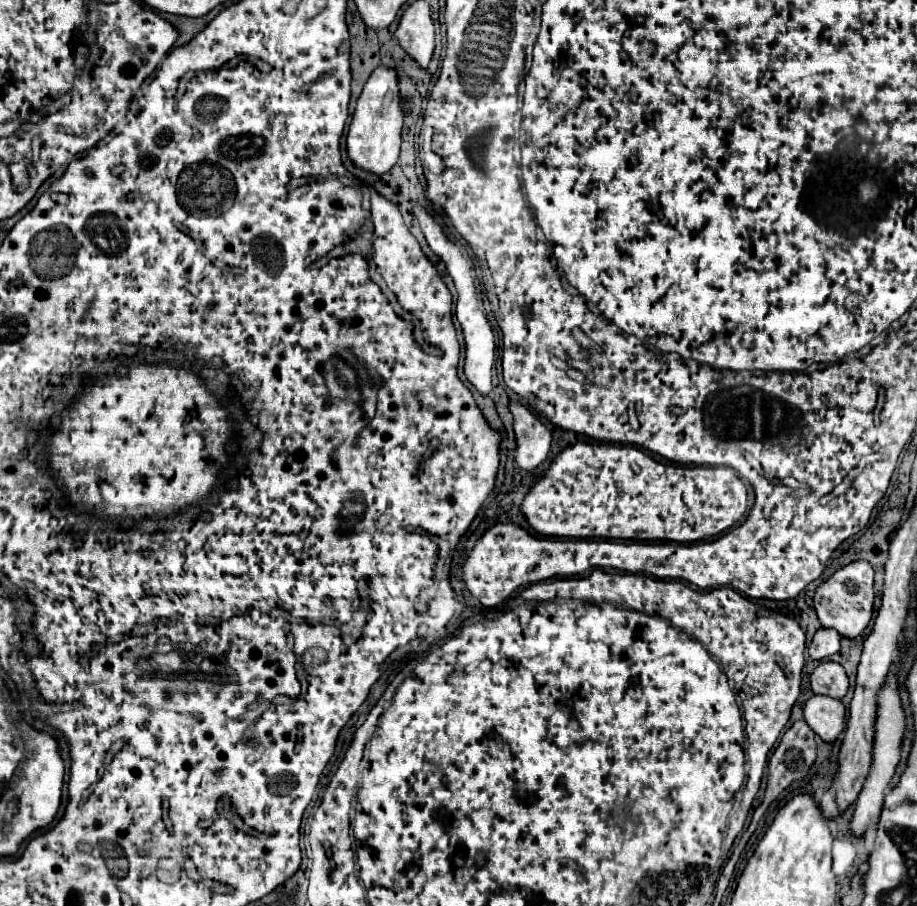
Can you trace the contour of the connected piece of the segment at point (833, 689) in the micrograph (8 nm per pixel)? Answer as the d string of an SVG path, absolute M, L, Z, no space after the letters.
M821 662L811 674L811 690L831 698L843 698L849 688L847 674L837 662Z

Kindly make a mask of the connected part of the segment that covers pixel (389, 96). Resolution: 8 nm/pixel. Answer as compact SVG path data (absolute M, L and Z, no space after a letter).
M381 64L373 70L357 100L357 108L353 112L353 120L347 132L349 158L353 160L355 166L367 172L375 172L375 174L389 172L399 158L401 128L403 128L403 110L399 98L399 76L395 68L387 68Z

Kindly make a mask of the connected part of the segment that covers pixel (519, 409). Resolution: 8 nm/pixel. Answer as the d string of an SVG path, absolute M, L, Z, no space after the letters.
M511 402L509 404L511 414L515 418L513 430L517 438L517 456L515 462L519 468L533 472L537 466L541 466L551 448L551 432L549 428L531 412L531 408Z

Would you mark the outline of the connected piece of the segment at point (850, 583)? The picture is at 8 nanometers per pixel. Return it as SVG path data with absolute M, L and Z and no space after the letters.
M855 560L843 568L839 568L829 580L817 586L815 596L813 596L813 606L817 610L819 622L825 628L835 628L841 636L855 638L859 636L873 614L873 568L867 560Z

